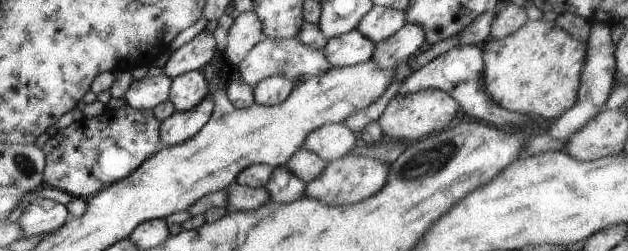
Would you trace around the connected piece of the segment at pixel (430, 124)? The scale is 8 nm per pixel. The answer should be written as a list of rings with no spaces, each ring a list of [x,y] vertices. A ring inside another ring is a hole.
[[[427,88],[412,94],[395,95],[377,121],[384,134],[408,143],[420,140],[432,133],[439,133],[446,128],[450,129],[459,110],[461,110],[460,105],[447,92]]]

